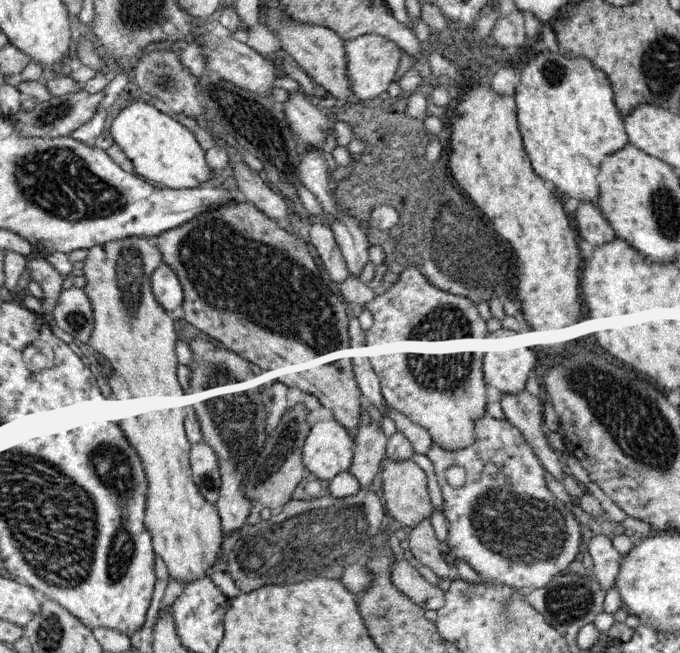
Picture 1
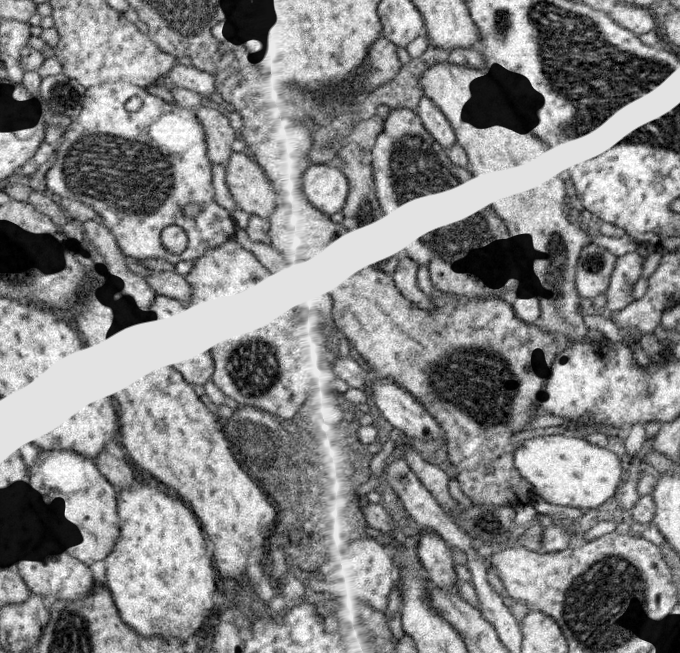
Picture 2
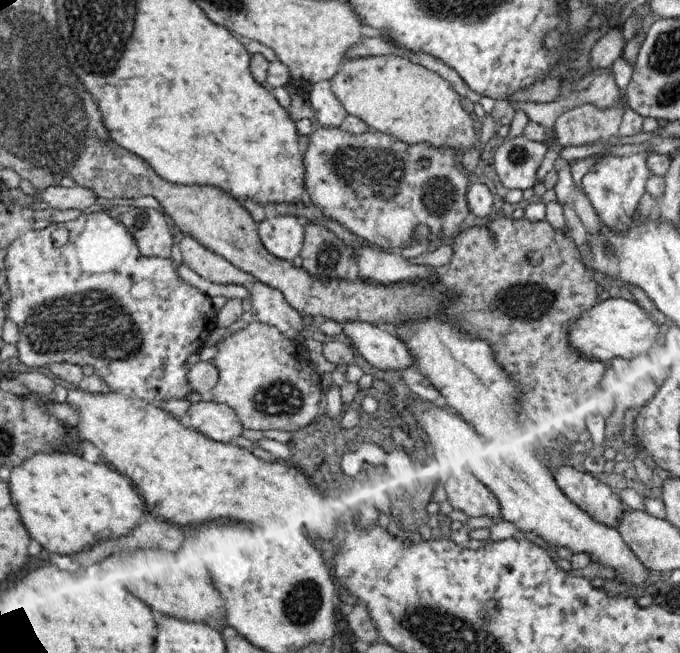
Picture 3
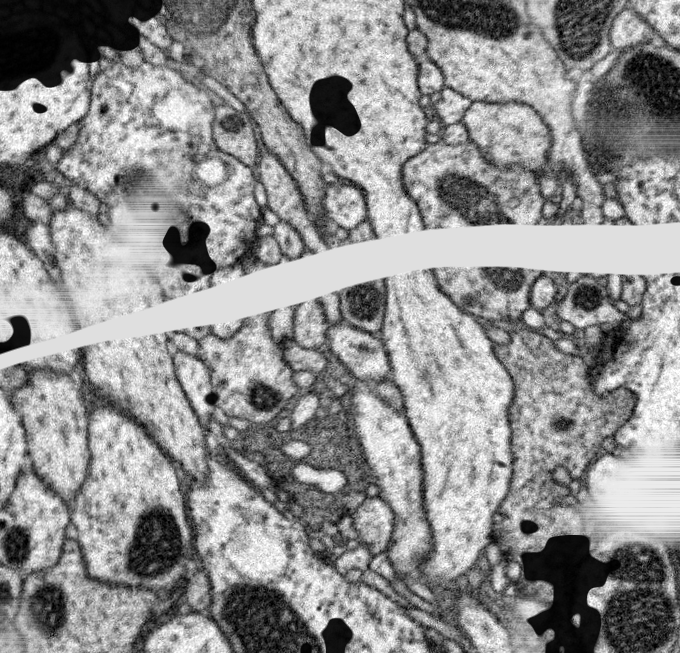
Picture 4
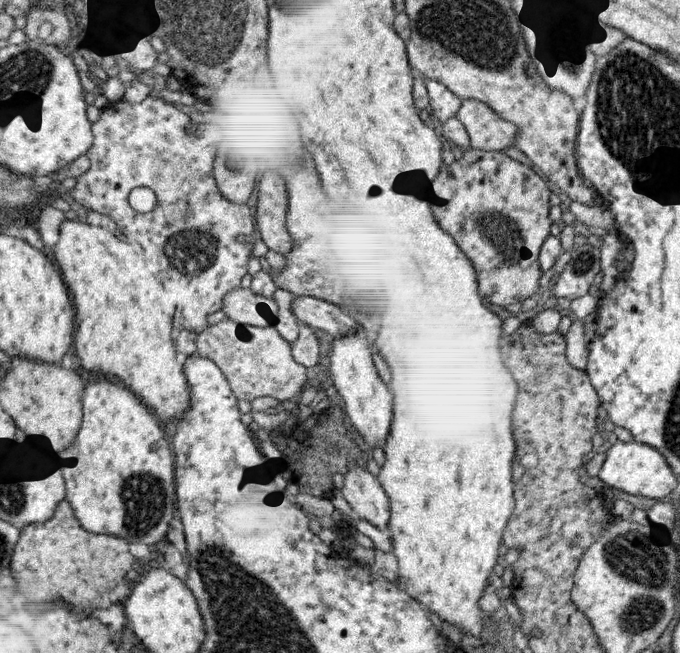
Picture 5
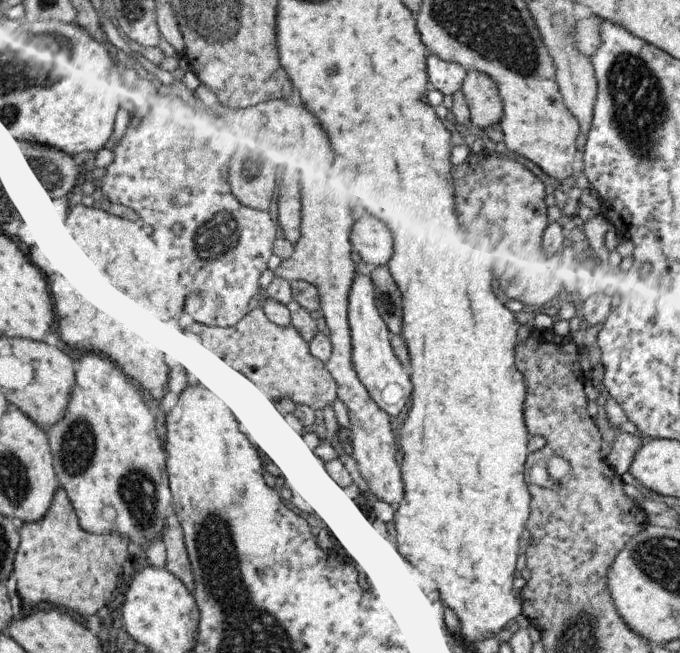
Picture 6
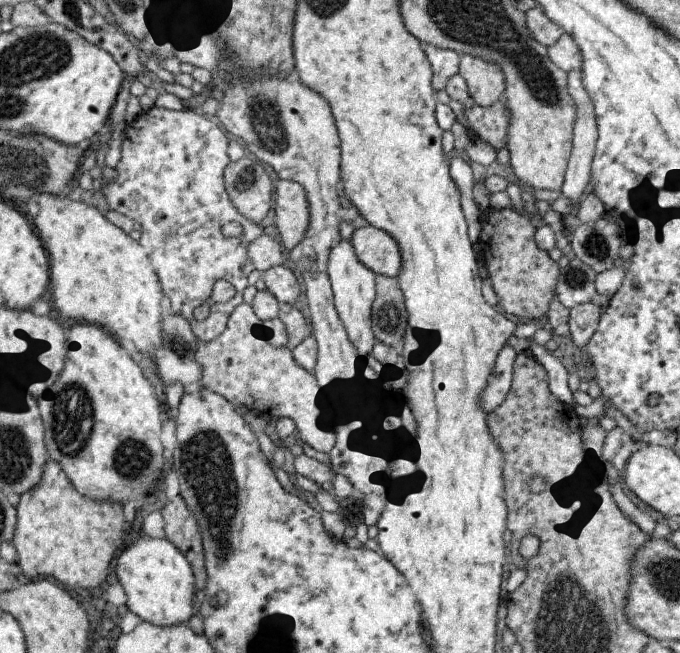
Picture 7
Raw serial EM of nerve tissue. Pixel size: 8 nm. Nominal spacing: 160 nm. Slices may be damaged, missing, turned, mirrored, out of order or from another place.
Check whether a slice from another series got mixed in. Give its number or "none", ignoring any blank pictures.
none

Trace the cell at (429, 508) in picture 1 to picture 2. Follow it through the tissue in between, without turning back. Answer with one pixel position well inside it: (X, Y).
(246, 182)

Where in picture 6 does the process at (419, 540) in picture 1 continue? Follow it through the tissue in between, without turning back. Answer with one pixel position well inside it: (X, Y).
(252, 175)

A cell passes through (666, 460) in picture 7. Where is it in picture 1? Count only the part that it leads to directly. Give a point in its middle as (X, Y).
(161, 149)

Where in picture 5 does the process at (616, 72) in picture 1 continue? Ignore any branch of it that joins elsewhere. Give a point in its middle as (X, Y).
(57, 561)

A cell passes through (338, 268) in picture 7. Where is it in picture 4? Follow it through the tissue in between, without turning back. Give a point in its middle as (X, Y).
(394, 457)

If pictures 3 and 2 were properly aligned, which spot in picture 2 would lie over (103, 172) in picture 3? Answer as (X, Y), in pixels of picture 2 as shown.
(213, 65)

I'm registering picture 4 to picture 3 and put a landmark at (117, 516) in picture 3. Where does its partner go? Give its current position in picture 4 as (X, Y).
(65, 377)

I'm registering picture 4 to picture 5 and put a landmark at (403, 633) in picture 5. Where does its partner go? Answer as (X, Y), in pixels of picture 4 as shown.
(396, 632)

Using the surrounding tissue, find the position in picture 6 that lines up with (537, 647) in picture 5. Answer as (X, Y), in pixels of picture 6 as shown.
(550, 639)

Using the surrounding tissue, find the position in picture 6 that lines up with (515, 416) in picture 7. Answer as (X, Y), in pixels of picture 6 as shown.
(530, 410)

